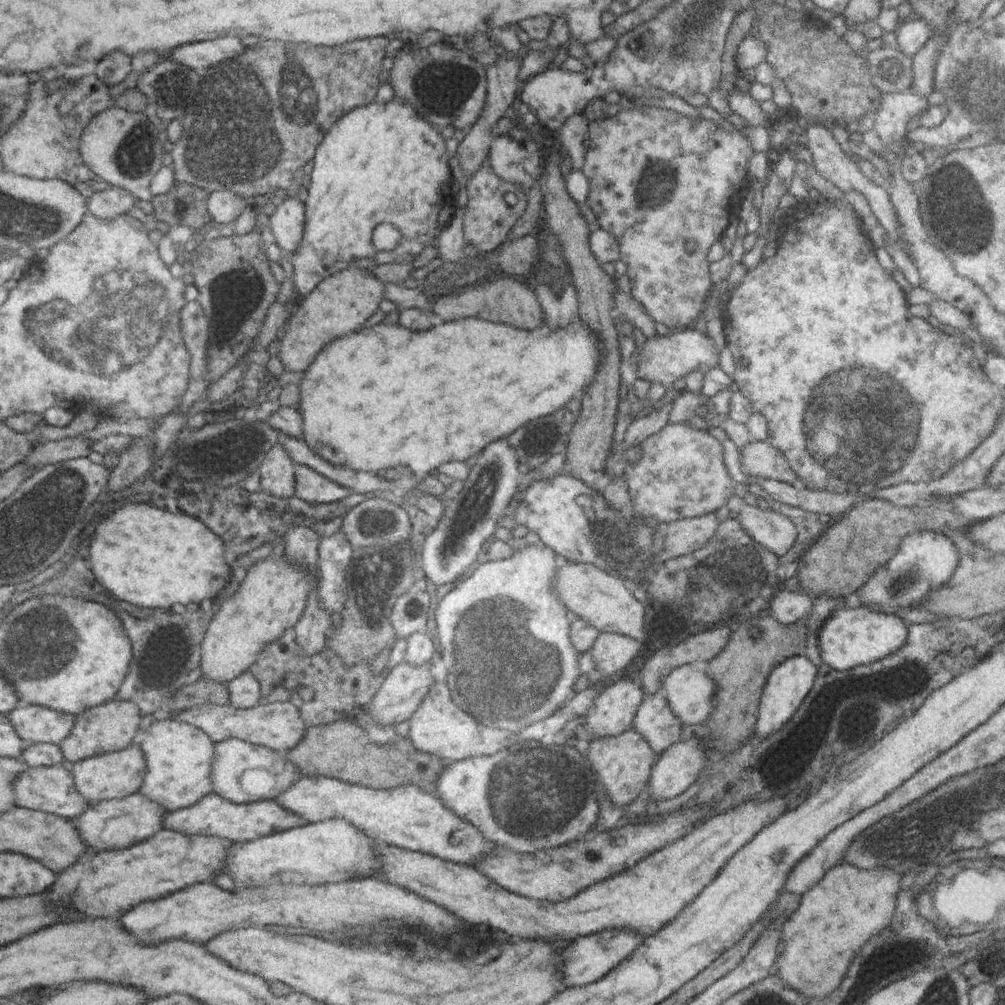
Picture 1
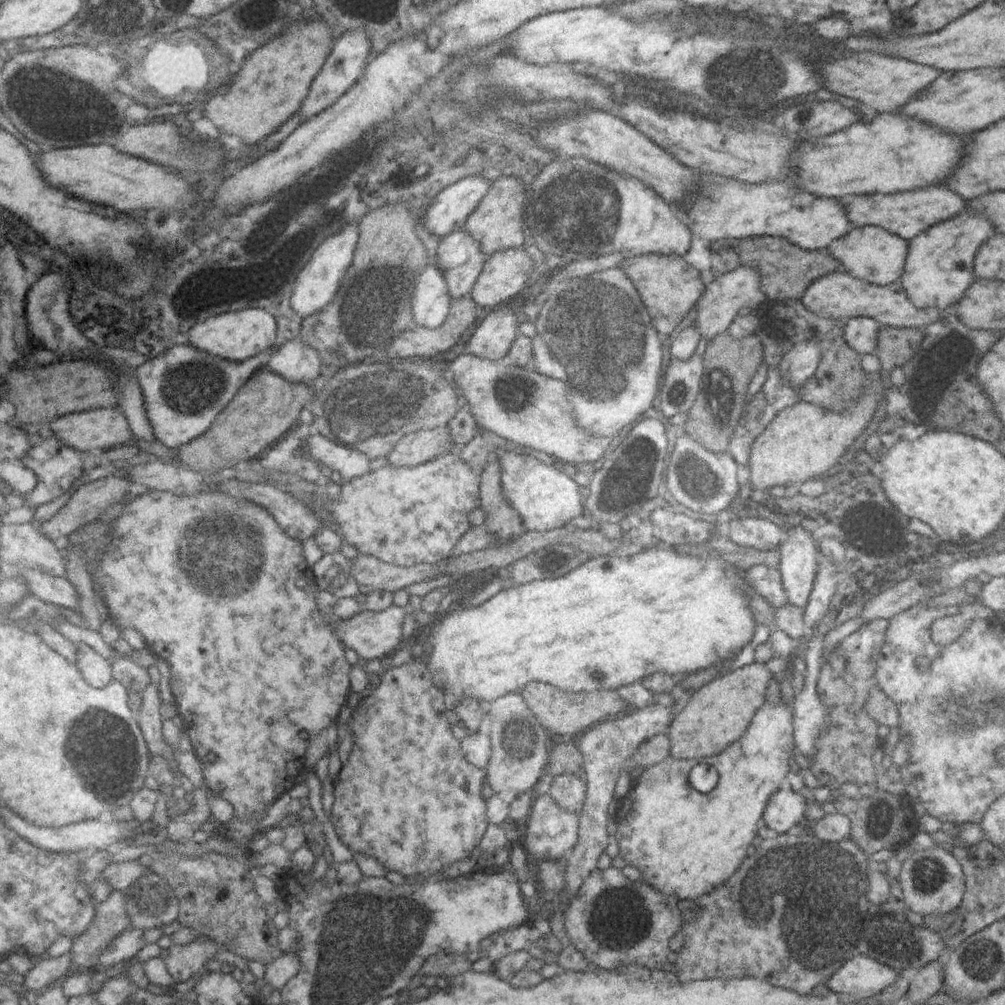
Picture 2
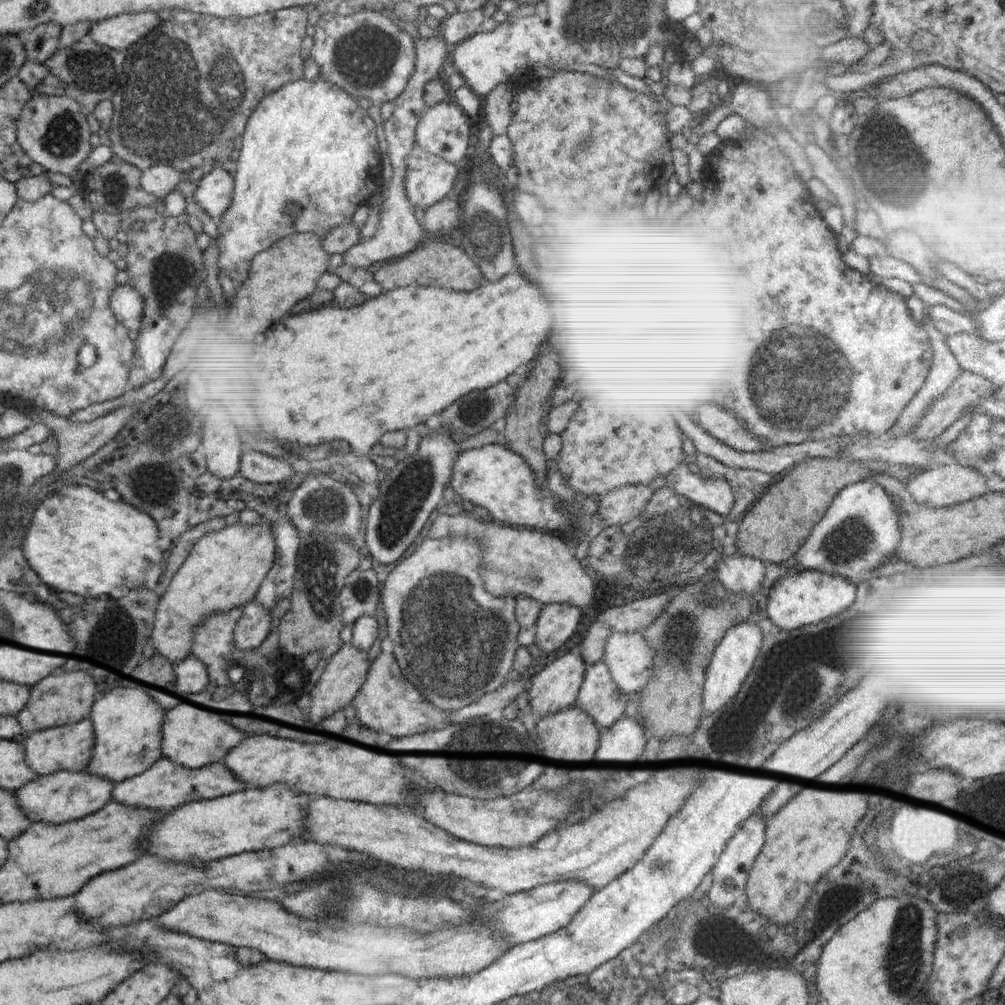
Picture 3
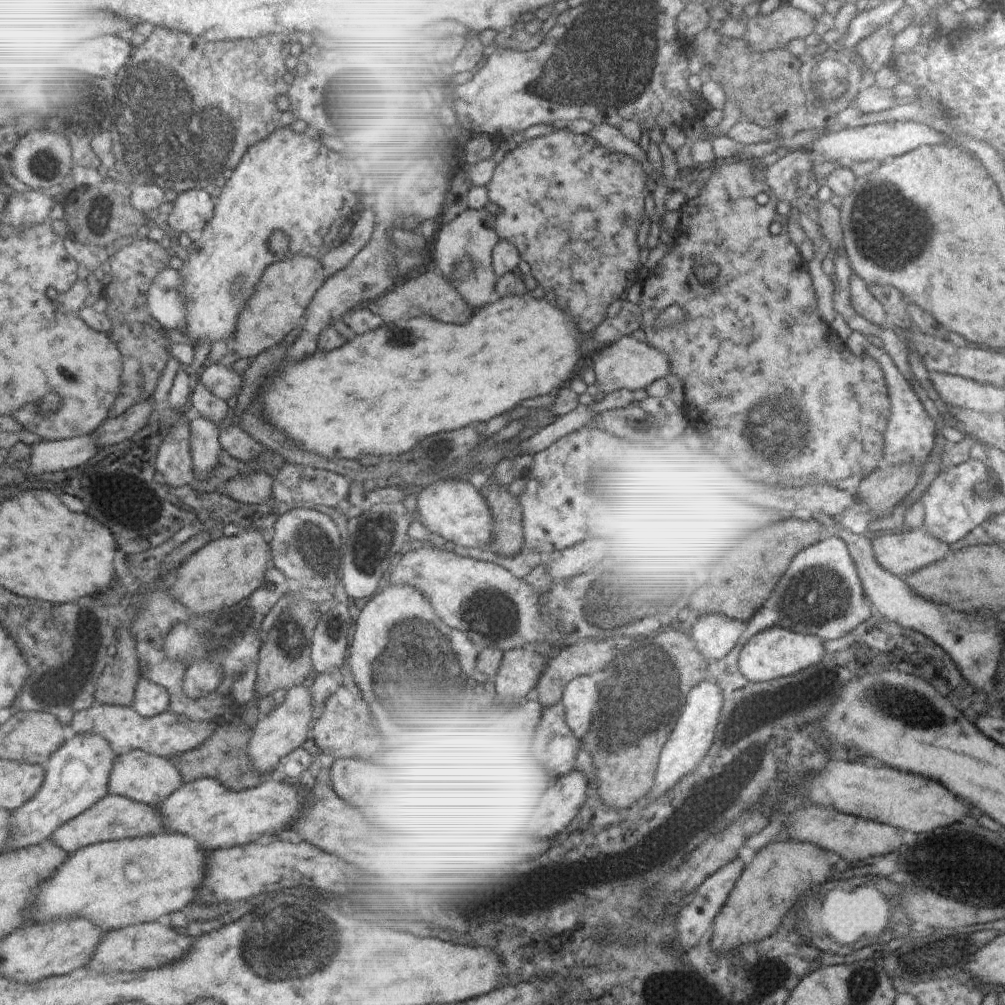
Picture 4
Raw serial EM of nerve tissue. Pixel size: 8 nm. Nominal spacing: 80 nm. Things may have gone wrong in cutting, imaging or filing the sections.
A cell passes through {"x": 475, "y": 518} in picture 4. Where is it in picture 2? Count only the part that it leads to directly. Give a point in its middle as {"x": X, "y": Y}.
{"x": 543, "y": 498}

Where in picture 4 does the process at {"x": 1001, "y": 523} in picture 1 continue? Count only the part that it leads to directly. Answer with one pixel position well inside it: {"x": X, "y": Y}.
{"x": 906, "y": 552}

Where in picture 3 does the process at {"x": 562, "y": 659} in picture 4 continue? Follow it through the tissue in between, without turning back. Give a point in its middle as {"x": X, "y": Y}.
{"x": 637, "y": 617}

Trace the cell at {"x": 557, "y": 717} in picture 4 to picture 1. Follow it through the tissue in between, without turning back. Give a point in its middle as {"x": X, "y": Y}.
{"x": 655, "y": 721}

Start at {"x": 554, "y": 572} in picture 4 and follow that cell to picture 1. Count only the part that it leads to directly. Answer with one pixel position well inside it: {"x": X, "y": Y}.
{"x": 686, "y": 535}

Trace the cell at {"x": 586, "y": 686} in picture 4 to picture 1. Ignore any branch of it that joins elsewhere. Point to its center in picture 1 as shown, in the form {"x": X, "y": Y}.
{"x": 692, "y": 692}

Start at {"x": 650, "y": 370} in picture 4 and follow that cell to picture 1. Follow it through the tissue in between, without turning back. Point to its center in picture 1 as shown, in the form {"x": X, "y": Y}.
{"x": 662, "y": 359}

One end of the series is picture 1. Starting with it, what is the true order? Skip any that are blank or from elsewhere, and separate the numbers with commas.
1, 3, 2, 4

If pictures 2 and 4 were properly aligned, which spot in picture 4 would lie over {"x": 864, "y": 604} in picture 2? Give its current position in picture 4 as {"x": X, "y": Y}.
{"x": 135, "y": 427}

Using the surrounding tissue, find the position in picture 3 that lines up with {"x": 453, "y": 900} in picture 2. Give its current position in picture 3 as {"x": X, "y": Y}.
{"x": 526, "y": 58}

